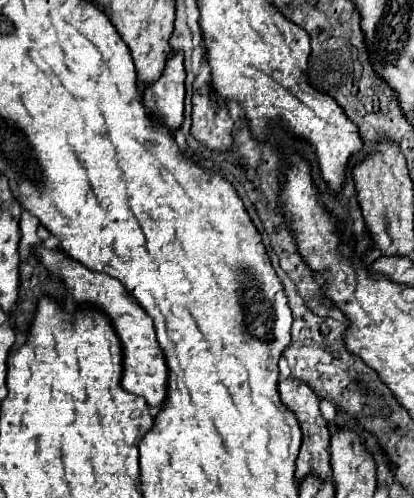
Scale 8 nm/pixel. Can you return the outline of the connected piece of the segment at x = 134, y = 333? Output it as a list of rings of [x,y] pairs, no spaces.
[[[36,246],[36,248],[32,248],[32,252],[40,258],[40,262],[52,274],[56,274],[64,280],[64,284],[72,290],[72,298],[76,304],[96,304],[96,308],[104,310],[104,314],[110,316],[112,326],[124,348],[122,388],[132,394],[144,396],[150,406],[160,410],[160,406],[164,406],[164,398],[166,398],[168,366],[166,366],[164,352],[160,350],[160,344],[156,340],[152,318],[146,314],[146,310],[126,292],[124,286],[120,286],[120,282],[116,278],[110,278],[100,272],[92,272],[92,270],[84,268],[80,262],[74,262],[70,256],[66,256],[64,252],[58,252],[58,250],[48,250],[44,246]]]

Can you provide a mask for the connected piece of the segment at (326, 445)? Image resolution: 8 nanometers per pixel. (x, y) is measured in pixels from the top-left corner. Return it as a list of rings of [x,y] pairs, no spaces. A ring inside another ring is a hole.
[[[296,378],[280,380],[278,390],[280,390],[282,402],[296,414],[300,428],[302,428],[302,434],[304,434],[300,454],[296,460],[296,480],[302,480],[310,472],[316,472],[316,476],[326,478],[330,472],[330,432],[328,432],[328,422],[320,414],[316,394],[310,390],[310,386],[306,386],[304,382],[300,382]]]

